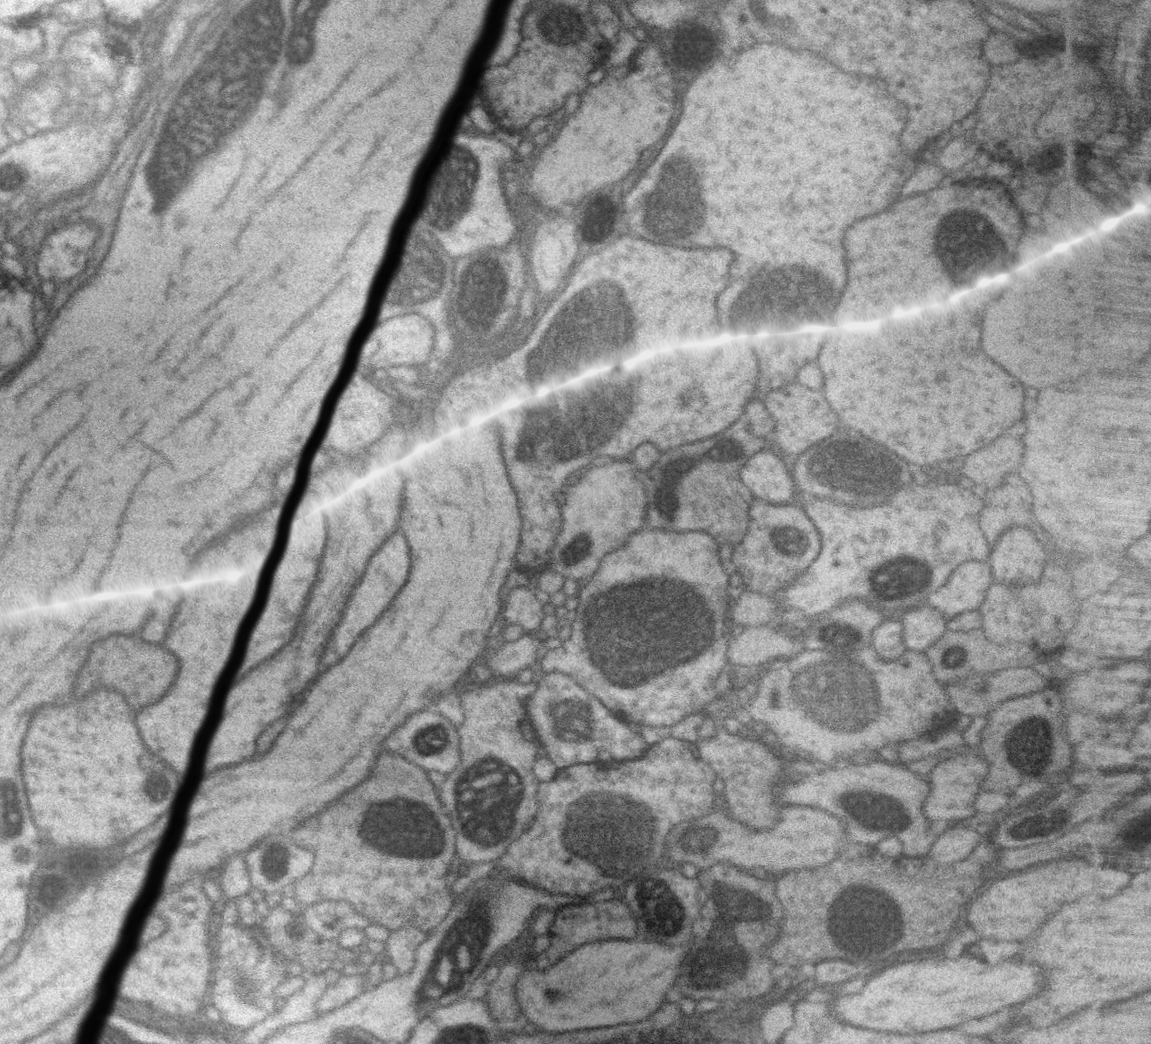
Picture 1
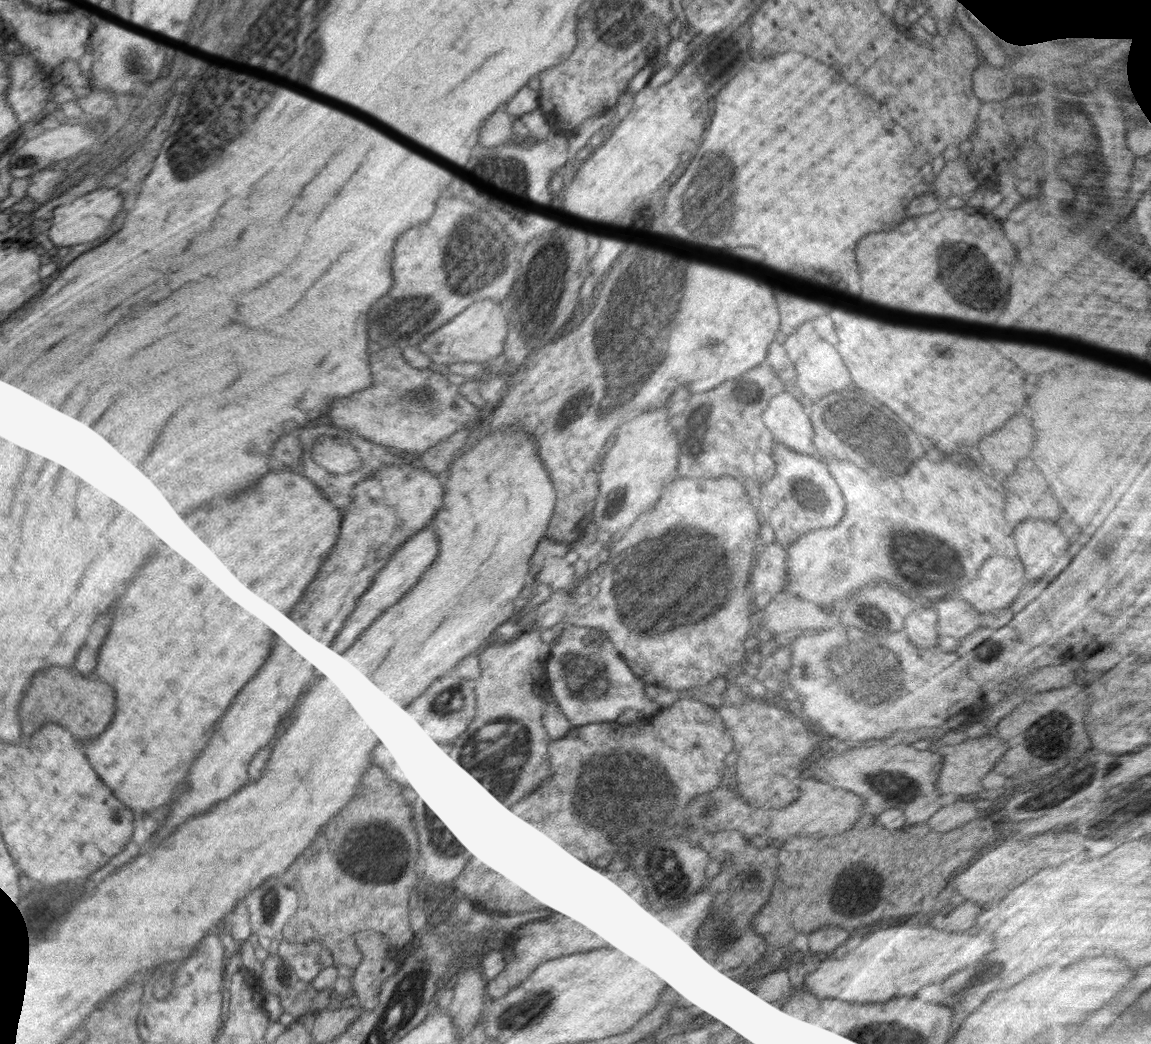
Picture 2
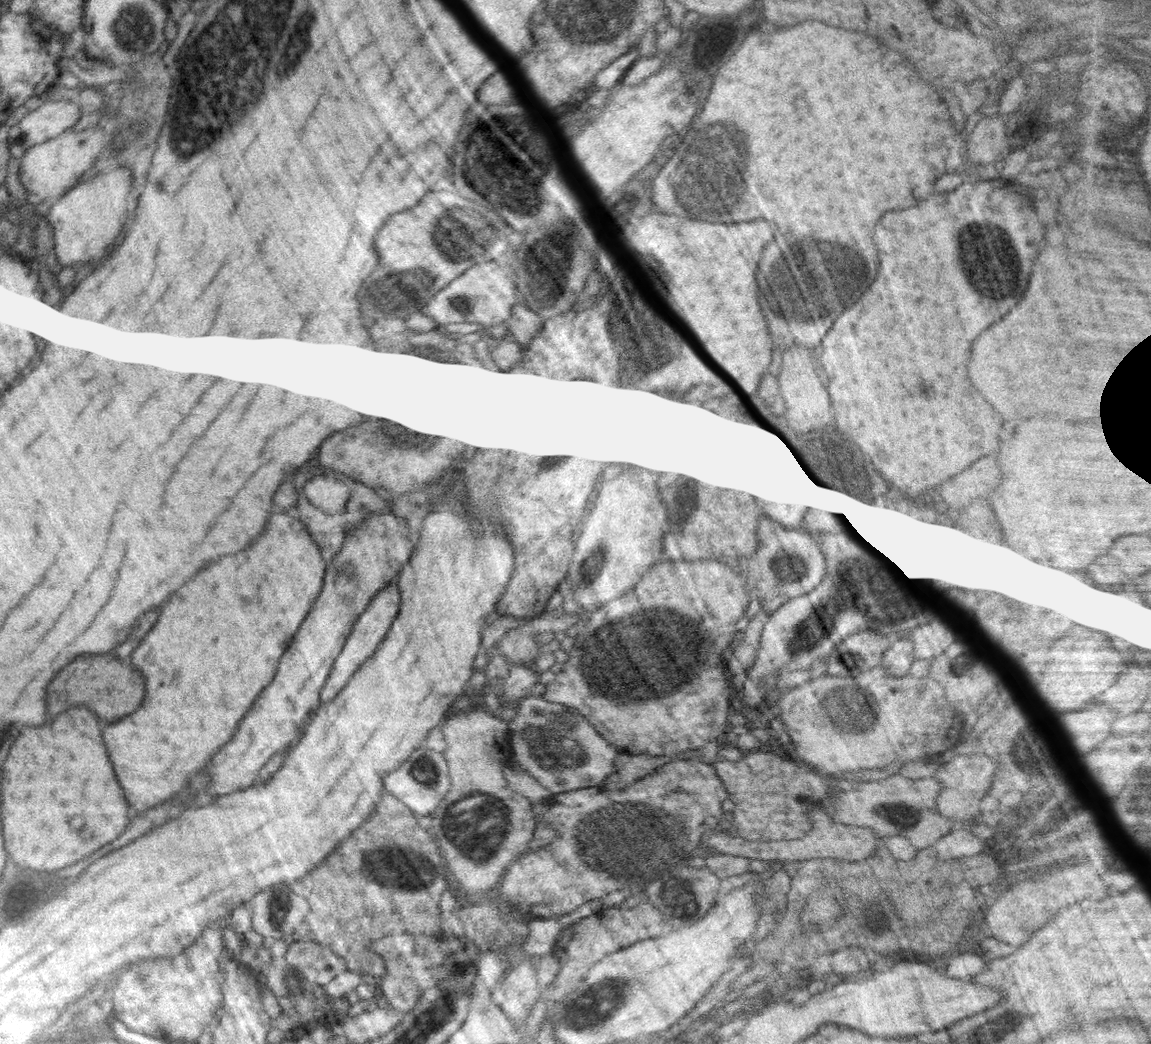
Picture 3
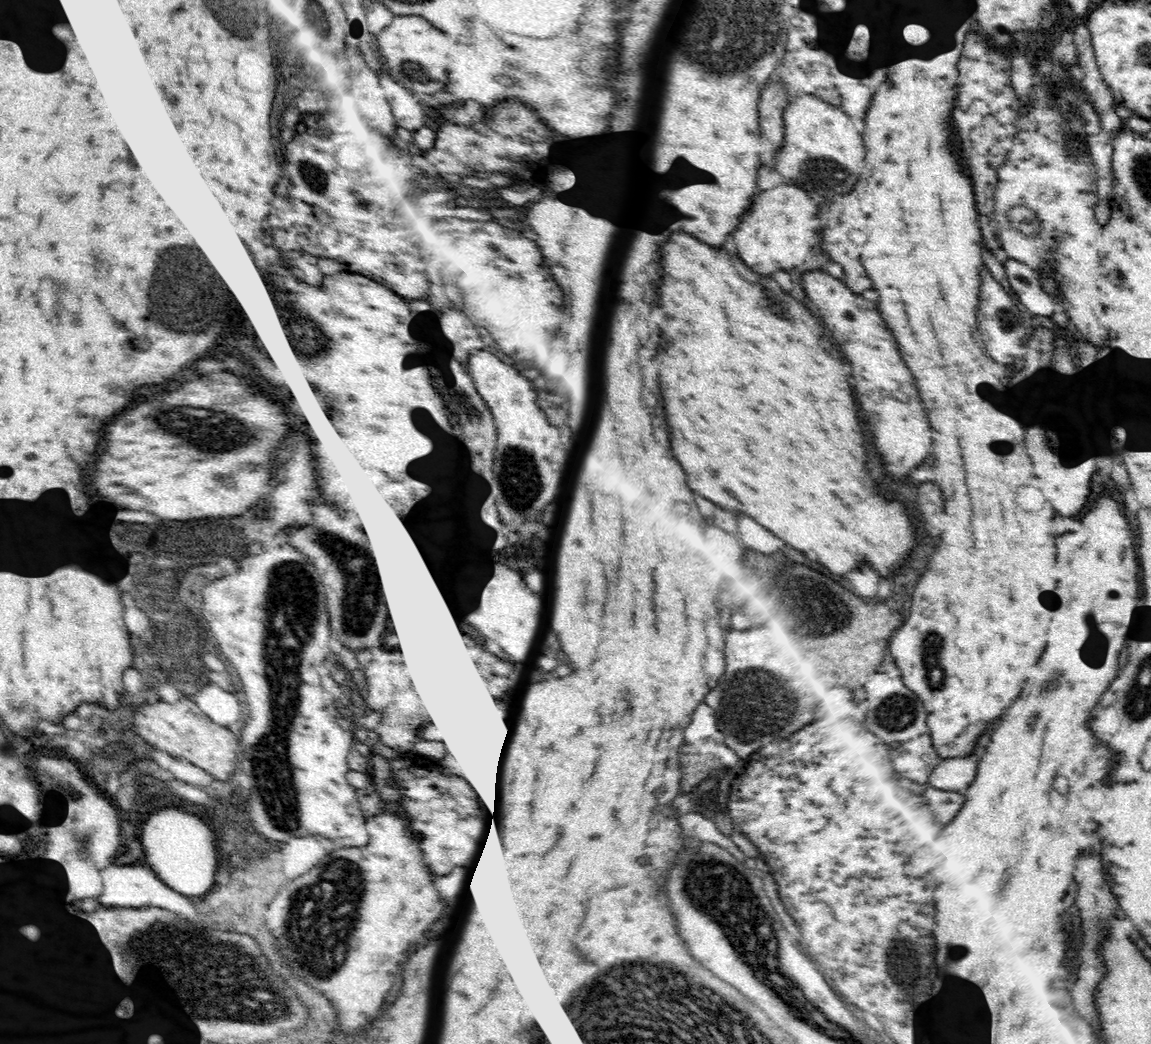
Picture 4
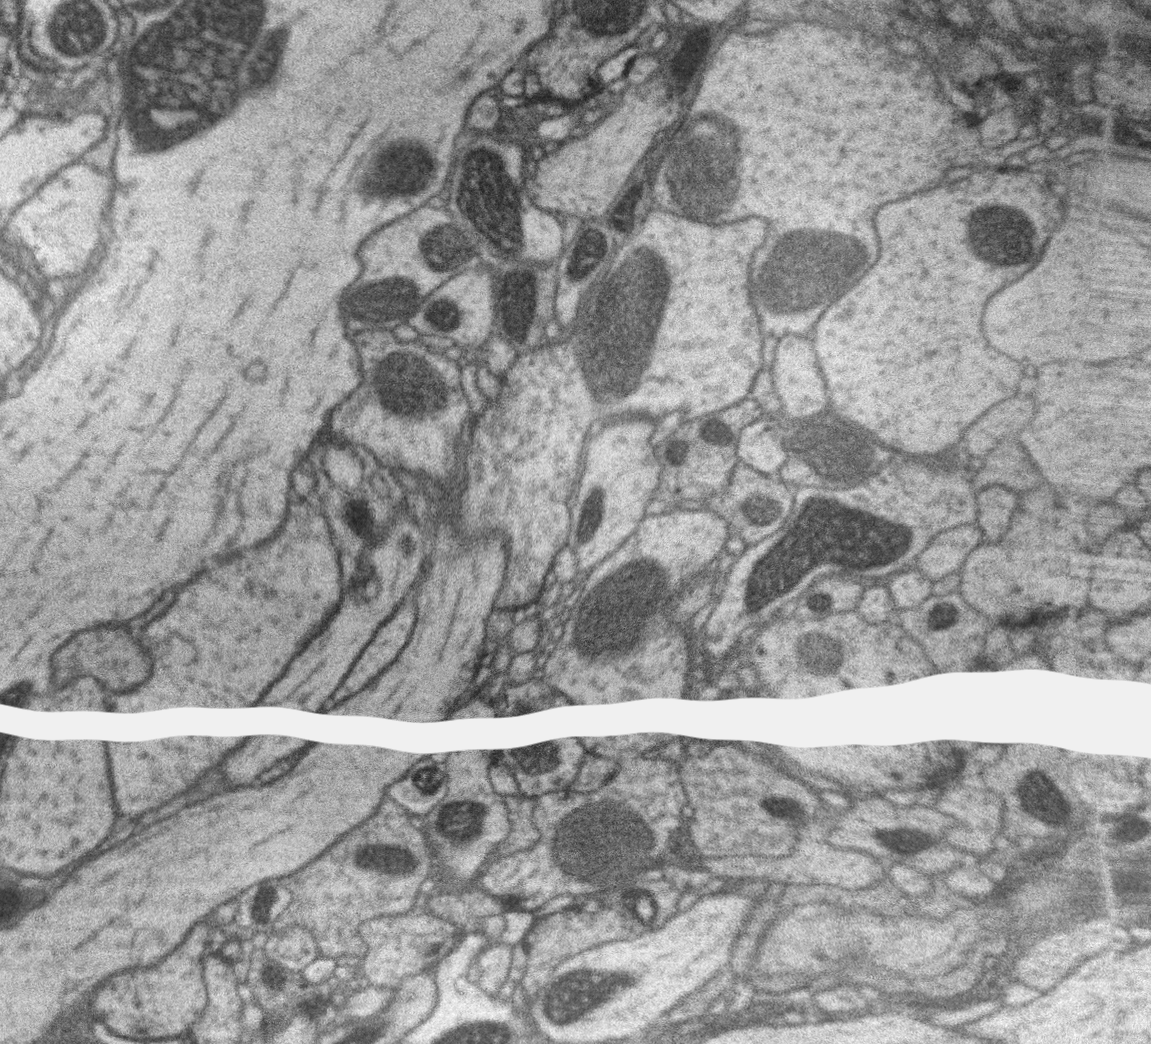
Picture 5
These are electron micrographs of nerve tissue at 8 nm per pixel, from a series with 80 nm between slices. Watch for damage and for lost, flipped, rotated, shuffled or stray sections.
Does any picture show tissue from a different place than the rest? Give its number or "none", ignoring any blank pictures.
4

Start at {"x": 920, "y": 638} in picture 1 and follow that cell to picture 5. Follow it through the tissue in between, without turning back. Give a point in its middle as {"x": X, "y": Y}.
{"x": 909, "y": 589}

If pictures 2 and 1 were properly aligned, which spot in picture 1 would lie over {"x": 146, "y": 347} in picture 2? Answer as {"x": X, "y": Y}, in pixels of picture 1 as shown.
{"x": 153, "y": 407}

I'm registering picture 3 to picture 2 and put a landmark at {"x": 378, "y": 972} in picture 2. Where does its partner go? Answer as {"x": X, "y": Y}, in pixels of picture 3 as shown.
{"x": 410, "y": 977}

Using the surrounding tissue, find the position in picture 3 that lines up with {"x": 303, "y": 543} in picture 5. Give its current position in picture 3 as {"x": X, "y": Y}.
{"x": 284, "y": 553}

